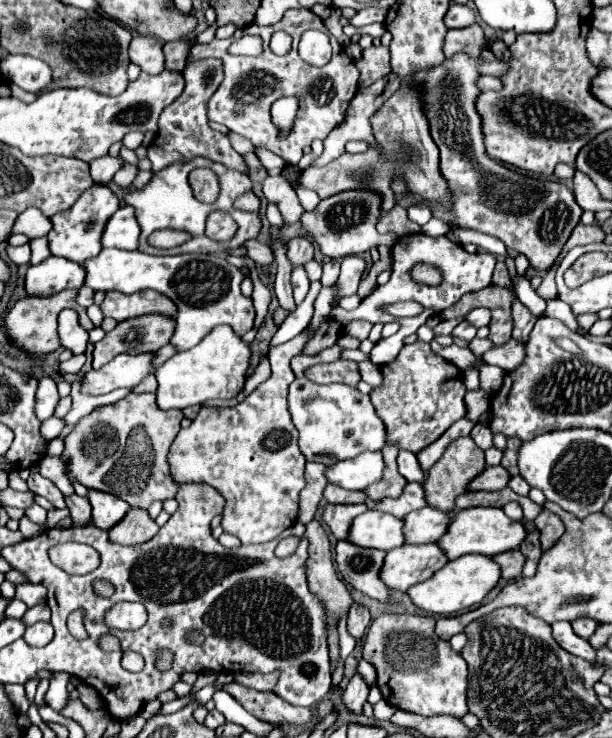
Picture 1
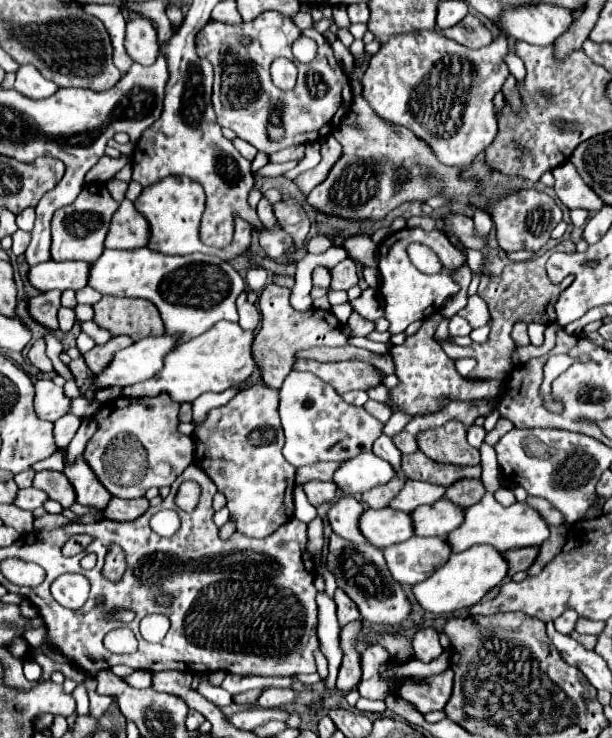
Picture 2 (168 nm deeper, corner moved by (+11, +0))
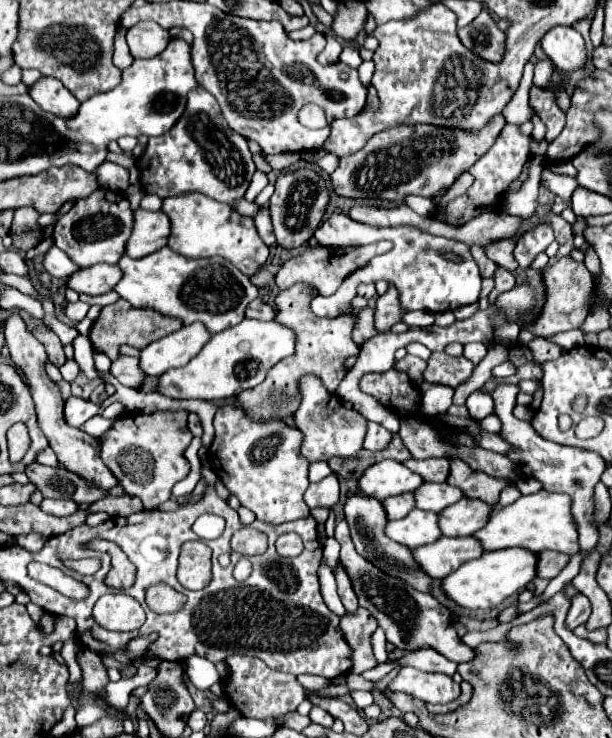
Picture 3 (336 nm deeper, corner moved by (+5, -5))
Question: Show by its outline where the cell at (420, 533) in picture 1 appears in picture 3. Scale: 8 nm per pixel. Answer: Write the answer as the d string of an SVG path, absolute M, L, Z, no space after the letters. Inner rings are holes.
M463 498L441 512L443 518L439 524L443 526L445 536L471 536L489 522L491 510L493 506L483 500Z

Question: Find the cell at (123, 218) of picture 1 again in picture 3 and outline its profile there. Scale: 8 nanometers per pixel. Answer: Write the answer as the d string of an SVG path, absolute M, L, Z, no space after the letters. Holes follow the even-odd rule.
M135 212L135 232L131 234L131 242L127 242L127 256L143 258L159 248L167 246L167 238L171 234L171 222L165 212Z

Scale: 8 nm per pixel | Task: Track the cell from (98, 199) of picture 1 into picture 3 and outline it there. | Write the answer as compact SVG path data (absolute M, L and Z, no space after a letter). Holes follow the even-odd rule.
M97 190L91 198L75 200L71 210L57 222L53 236L55 246L61 248L71 260L81 266L89 268L99 262L117 264L125 254L125 244L133 230L133 212L129 208L129 200L125 194L115 194L111 190Z

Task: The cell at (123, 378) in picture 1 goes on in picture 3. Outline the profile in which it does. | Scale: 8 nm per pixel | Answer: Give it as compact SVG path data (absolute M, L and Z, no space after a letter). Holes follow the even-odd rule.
M193 322L141 350L141 366L147 376L161 376L163 372L187 364L211 340L203 322Z

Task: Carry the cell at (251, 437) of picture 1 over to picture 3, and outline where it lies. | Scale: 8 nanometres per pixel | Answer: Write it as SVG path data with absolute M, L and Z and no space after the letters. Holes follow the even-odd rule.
M231 404L219 408L213 424L215 438L207 452L209 464L227 490L239 498L241 506L271 524L309 516L309 506L303 502L303 492L309 486L309 460L301 454L303 434L295 426L277 420L253 422Z

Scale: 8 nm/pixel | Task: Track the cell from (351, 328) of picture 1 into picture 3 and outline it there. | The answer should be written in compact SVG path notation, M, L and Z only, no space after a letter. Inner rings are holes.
M391 284L389 290L377 298L377 308L375 308L375 326L379 332L387 332L393 324L401 322L403 316L407 314L405 308L399 304L399 294L395 286Z

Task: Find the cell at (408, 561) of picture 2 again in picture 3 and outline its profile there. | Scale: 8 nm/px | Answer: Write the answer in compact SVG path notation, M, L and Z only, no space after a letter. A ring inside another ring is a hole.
M445 536L439 538L439 542L433 542L431 546L419 546L419 550L413 550L415 560L423 566L423 570L431 578L445 578L467 560L479 558L483 552L485 550L481 542L473 536L465 536L465 538Z

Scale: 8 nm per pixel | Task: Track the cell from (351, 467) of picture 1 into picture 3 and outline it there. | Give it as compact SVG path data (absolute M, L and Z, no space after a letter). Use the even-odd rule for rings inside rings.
M381 460L365 470L359 478L363 494L373 498L389 498L405 492L415 492L423 484L423 478L395 460Z

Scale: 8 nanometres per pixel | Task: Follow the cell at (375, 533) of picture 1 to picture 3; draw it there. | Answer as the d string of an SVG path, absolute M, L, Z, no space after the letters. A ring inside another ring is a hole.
M415 508L407 518L389 522L387 536L391 536L391 540L395 540L411 550L415 550L423 544L431 544L443 536L443 532L439 528L439 514Z

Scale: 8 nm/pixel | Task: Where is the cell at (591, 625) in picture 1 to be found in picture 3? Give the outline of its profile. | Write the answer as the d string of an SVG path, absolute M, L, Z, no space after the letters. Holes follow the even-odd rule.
M581 592L575 594L571 598L571 608L569 608L569 614L567 614L567 626L571 630L575 630L579 624L587 622L589 614L591 614L591 602L587 600L587 596L581 594Z

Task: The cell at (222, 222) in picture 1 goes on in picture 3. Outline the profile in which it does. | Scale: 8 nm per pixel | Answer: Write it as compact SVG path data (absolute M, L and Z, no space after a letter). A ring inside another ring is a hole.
M197 86L189 94L187 110L175 128L159 138L149 138L147 154L137 160L137 168L141 172L141 186L147 194L169 198L199 192L217 202L233 204L235 198L245 194L255 172L255 162L247 138L229 128L215 98Z

